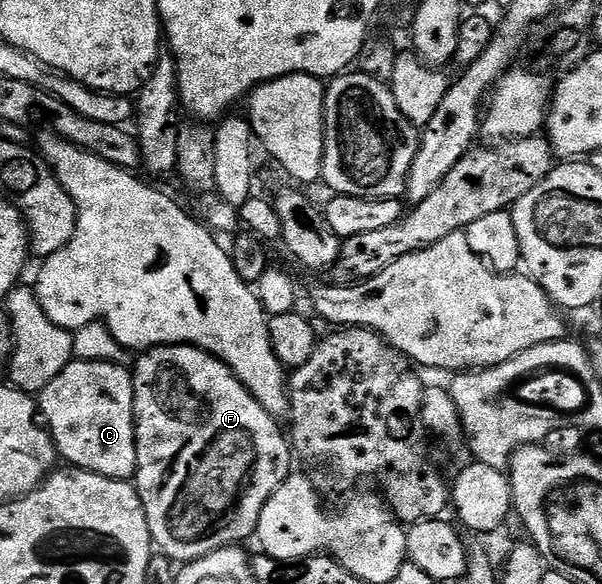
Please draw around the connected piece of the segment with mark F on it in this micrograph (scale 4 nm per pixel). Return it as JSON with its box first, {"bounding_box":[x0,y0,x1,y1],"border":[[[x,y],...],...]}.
{"bounding_box":[132,344,292,564],"border":[[[171,344],[168,346],[156,346],[153,350],[145,351],[142,358],[135,366],[132,366],[134,379],[134,431],[136,432],[136,444],[138,445],[138,473],[136,475],[136,489],[144,516],[148,520],[150,540],[155,547],[162,549],[161,553],[169,558],[171,563],[185,564],[195,562],[201,558],[207,558],[210,553],[224,549],[226,546],[237,546],[245,543],[245,538],[255,537],[260,512],[264,512],[264,504],[280,488],[280,484],[289,478],[292,473],[290,458],[292,459],[292,447],[287,435],[278,427],[279,419],[261,406],[244,388],[244,384],[228,369],[219,359],[209,354],[207,350],[199,350],[196,346],[185,344]]]}

